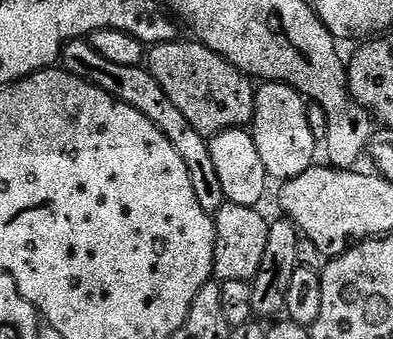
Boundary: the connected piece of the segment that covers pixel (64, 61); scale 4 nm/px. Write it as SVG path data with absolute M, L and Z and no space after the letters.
M73 40L70 44L65 45L60 63L65 71L99 86L99 90L107 90L107 94L117 96L123 102L127 102L127 106L135 106L135 110L139 110L147 118L151 118L151 122L155 122L155 126L159 126L159 130L163 130L163 134L171 142L171 146L175 146L175 150L179 150L179 158L183 158L187 170L191 174L191 186L195 186L195 198L199 198L199 206L203 206L205 212L216 214L225 205L227 201L223 194L223 185L219 182L219 173L215 171L215 161L211 158L209 140L201 136L199 130L195 130L195 126L191 126L191 122L187 122L187 118L183 118L179 106L175 106L175 102L171 102L171 98L167 98L163 86L159 86L159 82L155 82L148 67L118 66L116 62L107 62L107 58L95 54L95 50L85 40Z

